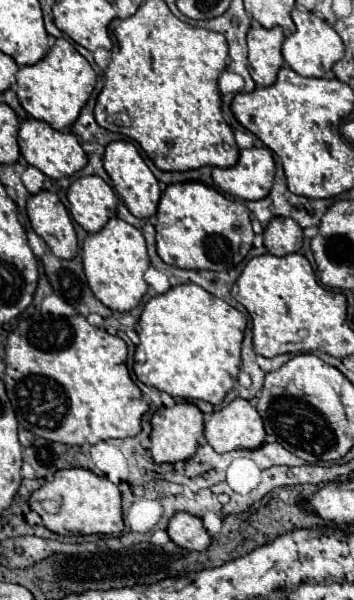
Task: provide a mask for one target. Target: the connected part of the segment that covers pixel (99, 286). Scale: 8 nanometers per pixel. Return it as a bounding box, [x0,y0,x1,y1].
[82,217,150,311]

